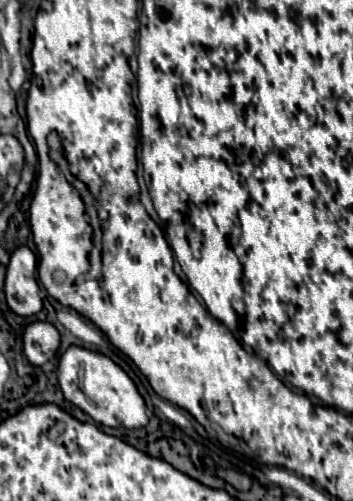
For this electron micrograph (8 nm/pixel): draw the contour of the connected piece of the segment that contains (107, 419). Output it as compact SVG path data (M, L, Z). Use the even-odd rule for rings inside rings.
M70 346L62 354L58 364L58 384L62 388L64 398L78 406L82 412L86 412L96 424L110 428L142 428L148 424L146 404L138 394L134 382L120 366L116 366L110 358L106 358L100 352Z

